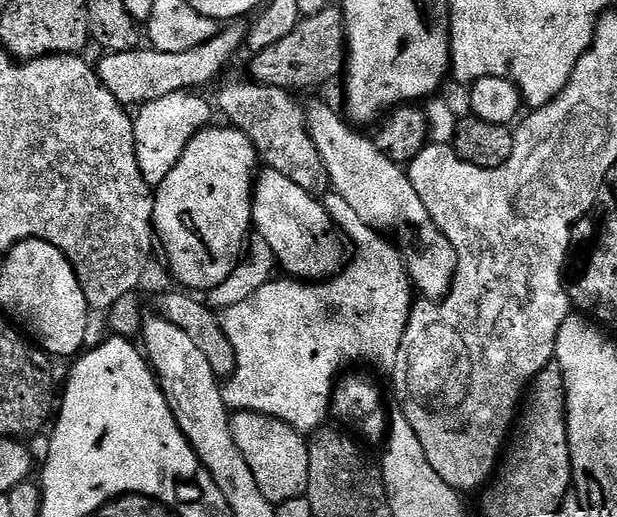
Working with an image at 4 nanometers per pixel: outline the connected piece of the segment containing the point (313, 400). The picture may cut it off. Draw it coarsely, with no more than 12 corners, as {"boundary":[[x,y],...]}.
{"boundary":[[322,203],[353,244],[323,282],[272,280],[261,236],[207,303],[232,412],[301,434],[340,368],[395,362],[414,303],[401,249]]}

